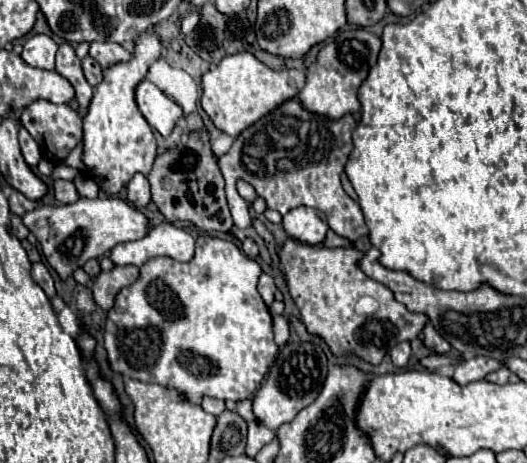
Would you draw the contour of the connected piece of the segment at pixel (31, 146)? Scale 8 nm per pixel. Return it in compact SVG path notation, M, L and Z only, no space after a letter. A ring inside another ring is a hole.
M20 128L20 148L22 148L22 156L24 156L26 164L30 168L36 168L40 162L40 148L24 128Z

